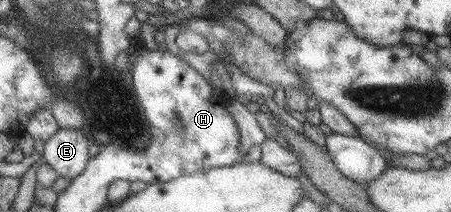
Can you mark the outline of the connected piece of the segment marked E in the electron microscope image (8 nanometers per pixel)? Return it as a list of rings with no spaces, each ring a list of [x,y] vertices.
[[[58,128],[57,131],[43,144],[42,155],[45,163],[51,166],[59,177],[66,177],[69,182],[85,170],[88,162],[88,142],[78,129]]]

